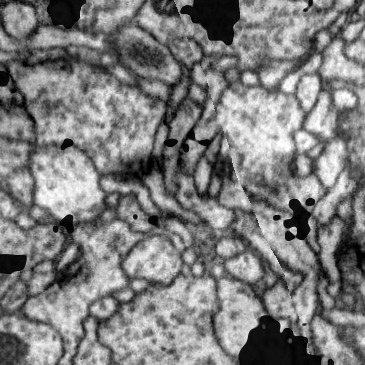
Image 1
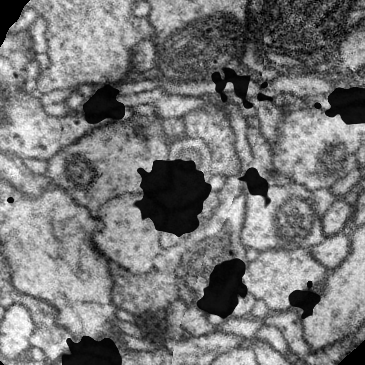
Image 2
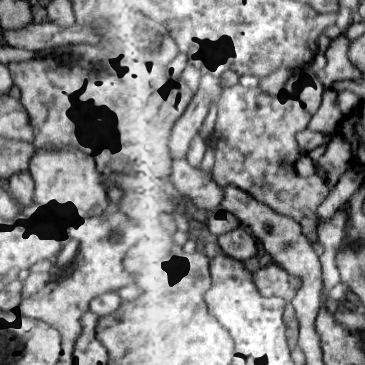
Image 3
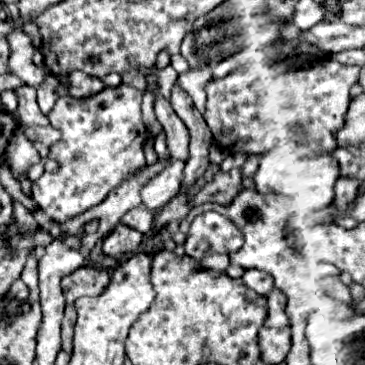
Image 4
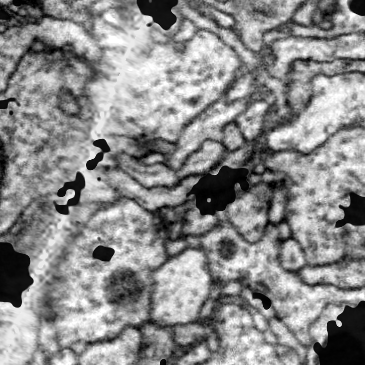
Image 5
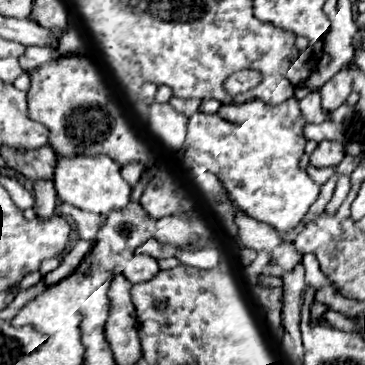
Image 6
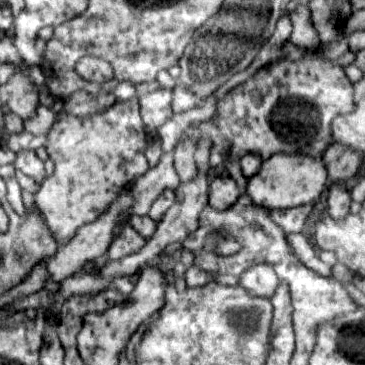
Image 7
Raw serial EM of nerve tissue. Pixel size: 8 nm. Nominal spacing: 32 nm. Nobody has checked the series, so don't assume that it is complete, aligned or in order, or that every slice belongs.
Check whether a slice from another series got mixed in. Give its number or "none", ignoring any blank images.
2

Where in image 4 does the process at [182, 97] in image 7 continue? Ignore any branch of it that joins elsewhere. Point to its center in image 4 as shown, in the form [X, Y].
[192, 82]

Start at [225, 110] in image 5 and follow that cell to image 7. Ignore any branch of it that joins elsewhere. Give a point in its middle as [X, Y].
[146, 189]

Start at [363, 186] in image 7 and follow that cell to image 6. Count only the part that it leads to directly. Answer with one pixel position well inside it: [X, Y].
[20, 195]

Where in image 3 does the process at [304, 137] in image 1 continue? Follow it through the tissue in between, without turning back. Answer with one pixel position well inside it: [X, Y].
[309, 140]

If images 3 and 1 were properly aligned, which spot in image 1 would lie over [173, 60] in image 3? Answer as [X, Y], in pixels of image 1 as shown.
[180, 82]

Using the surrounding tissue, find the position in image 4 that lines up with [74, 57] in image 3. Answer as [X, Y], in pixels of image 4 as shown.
[295, 58]

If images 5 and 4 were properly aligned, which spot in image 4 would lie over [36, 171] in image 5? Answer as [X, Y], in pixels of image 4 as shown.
[161, 27]

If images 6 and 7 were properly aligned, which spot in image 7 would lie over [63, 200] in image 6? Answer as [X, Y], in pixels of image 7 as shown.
[320, 196]

